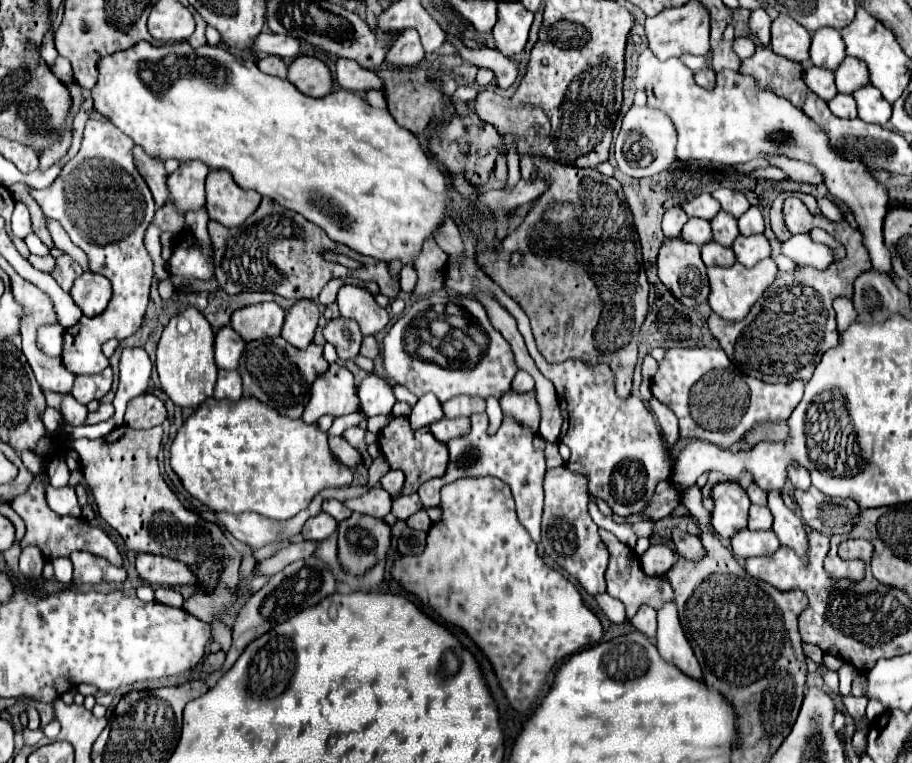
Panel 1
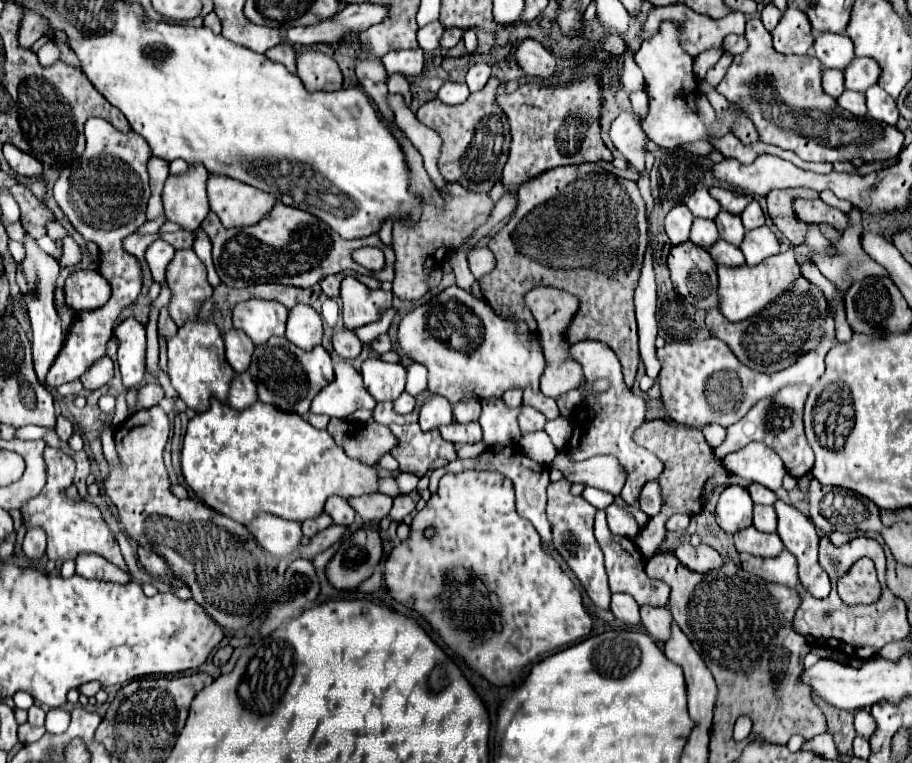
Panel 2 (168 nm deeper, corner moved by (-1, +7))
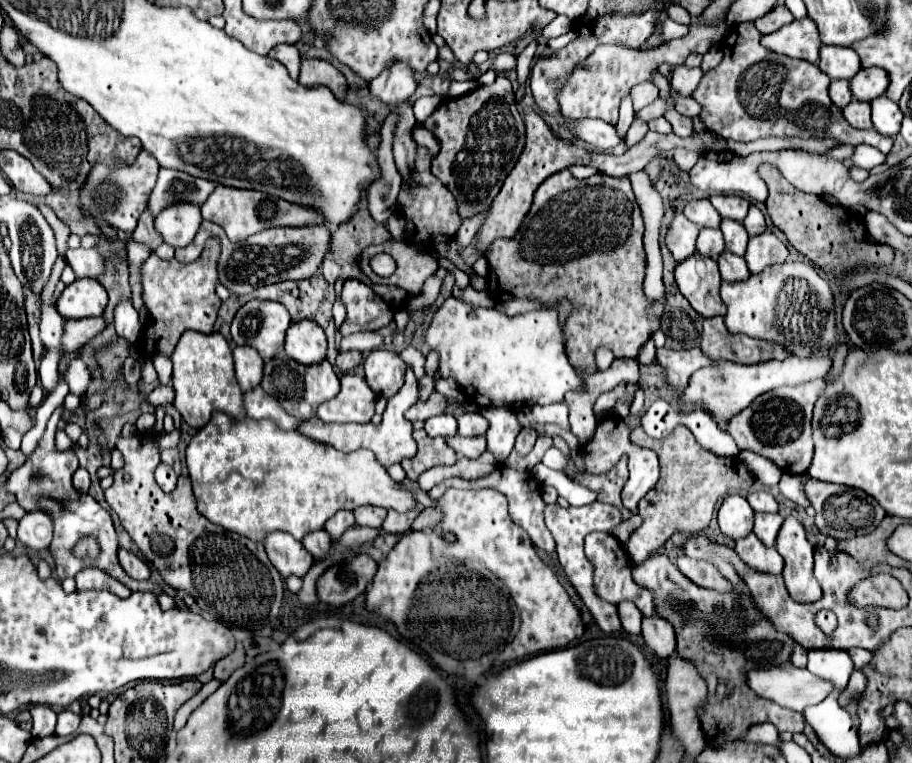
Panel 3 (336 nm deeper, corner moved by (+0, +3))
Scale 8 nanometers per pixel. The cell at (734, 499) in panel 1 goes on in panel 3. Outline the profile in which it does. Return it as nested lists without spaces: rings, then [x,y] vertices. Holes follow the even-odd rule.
[[[729,495],[719,509],[719,527],[723,535],[739,539],[753,529],[753,509],[741,495]]]

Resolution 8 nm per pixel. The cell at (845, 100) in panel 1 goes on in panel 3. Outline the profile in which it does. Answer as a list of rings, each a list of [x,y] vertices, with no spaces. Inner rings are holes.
[[[853,99],[845,109],[843,109],[843,115],[845,119],[857,127],[857,129],[869,129],[873,127],[871,125],[871,117],[869,117],[869,103],[863,103],[863,101],[857,101]]]

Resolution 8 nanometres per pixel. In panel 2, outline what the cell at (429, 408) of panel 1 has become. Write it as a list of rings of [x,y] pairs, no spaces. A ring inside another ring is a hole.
[[[432,397],[420,411],[420,427],[422,431],[438,429],[442,425],[450,425],[454,421],[452,417],[452,405],[444,397]]]

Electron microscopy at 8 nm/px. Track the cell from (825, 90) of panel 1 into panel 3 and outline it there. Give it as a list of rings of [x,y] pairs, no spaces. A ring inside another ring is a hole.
[[[833,79],[829,85],[829,97],[837,107],[845,107],[851,101],[851,89],[849,89],[849,81],[845,79]]]

